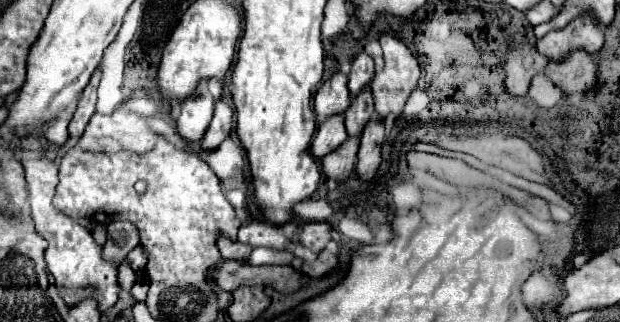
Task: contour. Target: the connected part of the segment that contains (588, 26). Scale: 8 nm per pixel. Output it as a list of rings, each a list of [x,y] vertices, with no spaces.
[[[582,16],[570,22],[570,26],[550,32],[536,42],[536,48],[542,56],[554,62],[562,62],[572,50],[584,48],[588,54],[594,54],[604,44],[604,30],[590,16]]]

